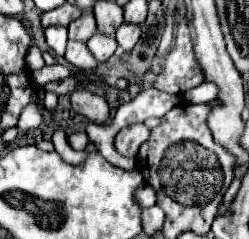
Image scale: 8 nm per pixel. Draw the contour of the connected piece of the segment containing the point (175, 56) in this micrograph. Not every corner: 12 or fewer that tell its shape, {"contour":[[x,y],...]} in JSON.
{"contour":[[179,20],[173,50],[155,88],[183,94],[203,82],[187,30]]}

